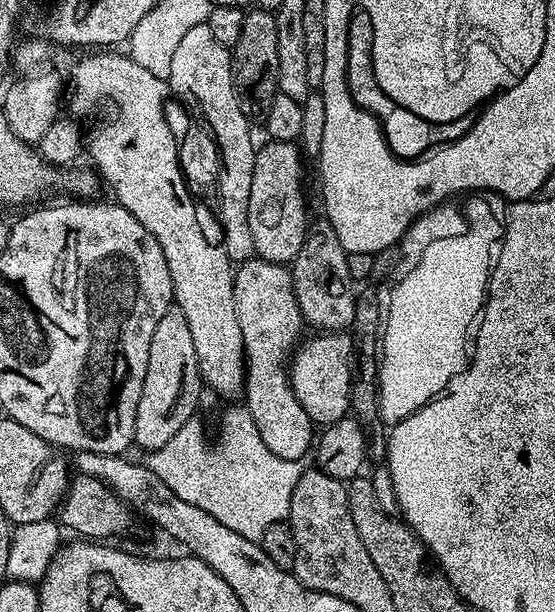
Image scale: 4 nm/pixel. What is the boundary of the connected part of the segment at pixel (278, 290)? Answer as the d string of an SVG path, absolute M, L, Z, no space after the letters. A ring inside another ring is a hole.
M257 258L239 263L234 273L234 301L248 361L245 407L250 409L256 430L272 454L285 460L302 460L315 443L316 425L304 414L304 406L300 406L290 388L290 357L304 336L304 321L294 293L291 269L285 264Z

